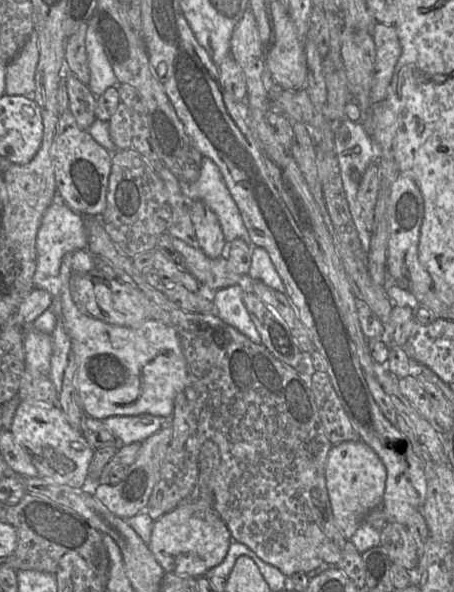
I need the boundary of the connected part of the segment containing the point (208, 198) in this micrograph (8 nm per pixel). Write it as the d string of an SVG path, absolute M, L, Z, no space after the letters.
M204 157L198 178L180 185L185 197L202 201L215 213L226 242L249 240L238 206L212 160Z

